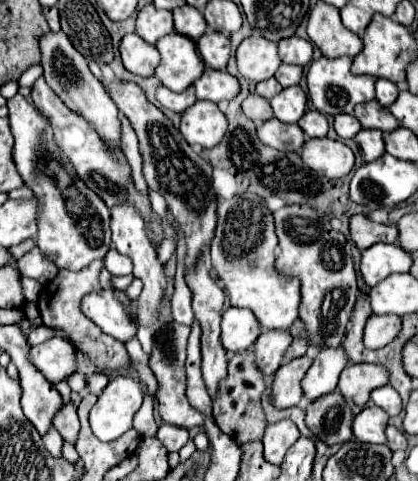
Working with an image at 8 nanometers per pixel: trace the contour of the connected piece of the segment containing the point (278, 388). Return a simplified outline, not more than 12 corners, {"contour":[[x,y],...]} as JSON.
{"contour":[[303,355],[283,363],[273,381],[277,409],[299,405],[301,379],[313,359]]}

